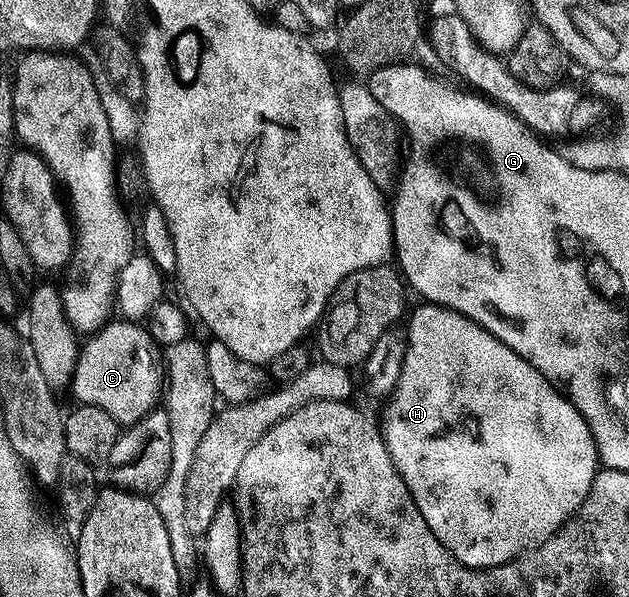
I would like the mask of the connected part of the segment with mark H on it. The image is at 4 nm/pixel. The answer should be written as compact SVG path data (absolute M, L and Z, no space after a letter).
M429 302L419 306L423 307L410 312L411 328L406 328L405 331L405 361L401 365L401 375L397 377L394 389L386 396L387 408L383 411L383 423L381 419L383 440L389 449L389 457L397 473L401 473L417 509L421 509L425 525L429 525L433 537L437 537L437 541L441 541L441 545L445 545L445 549L449 549L453 557L457 557L457 561L467 567L496 567L502 563L510 563L518 555L532 551L534 547L539 547L549 537L556 535L559 528L585 501L595 480L595 472L601 467L591 430L564 392L554 383L550 383L531 362L513 353L513 349L509 349L509 345L505 345L493 333L489 333L459 311L436 307L434 303Z

